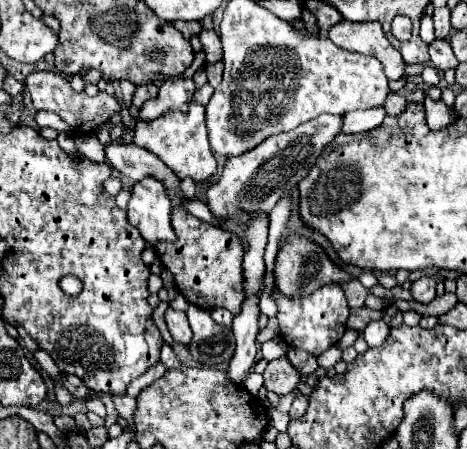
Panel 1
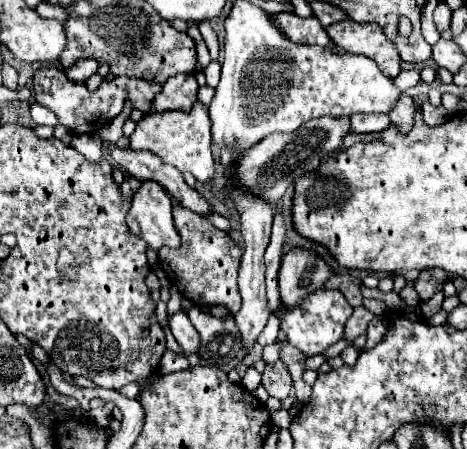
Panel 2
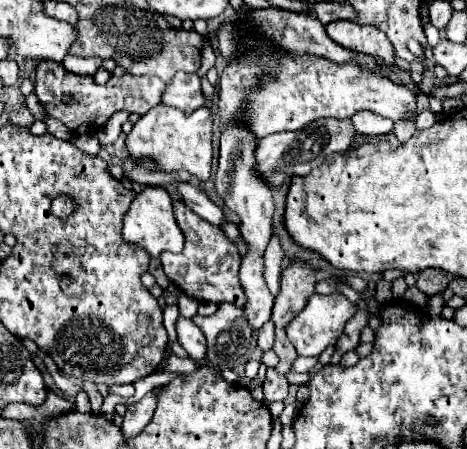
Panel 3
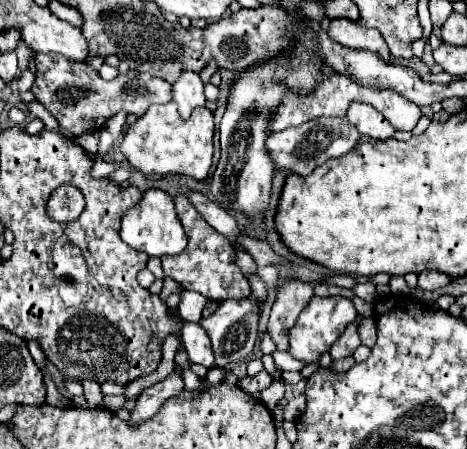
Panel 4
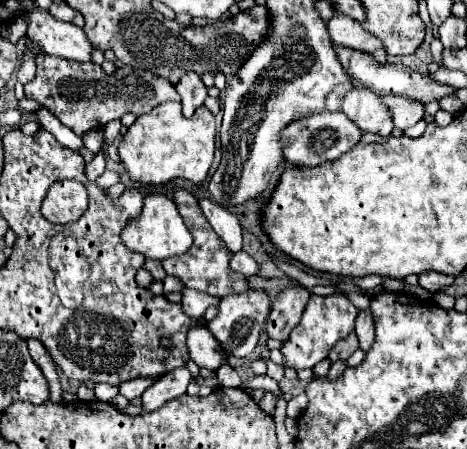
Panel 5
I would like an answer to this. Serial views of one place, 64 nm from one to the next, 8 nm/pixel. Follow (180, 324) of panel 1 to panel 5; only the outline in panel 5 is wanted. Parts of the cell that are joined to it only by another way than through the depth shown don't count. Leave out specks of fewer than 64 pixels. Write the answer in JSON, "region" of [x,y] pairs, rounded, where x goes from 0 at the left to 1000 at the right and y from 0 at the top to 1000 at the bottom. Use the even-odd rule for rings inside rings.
{"region":[[[433,722],[407,731],[407,739],[403,739],[403,780],[407,780],[407,797],[428,820],[467,824],[475,811],[488,811],[488,793],[471,775],[467,757]]]}

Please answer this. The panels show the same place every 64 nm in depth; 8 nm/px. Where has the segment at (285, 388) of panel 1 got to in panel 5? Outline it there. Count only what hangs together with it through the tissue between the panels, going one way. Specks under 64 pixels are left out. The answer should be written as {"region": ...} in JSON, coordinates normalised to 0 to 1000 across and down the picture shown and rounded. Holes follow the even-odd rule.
{"region":[[[570,873],[570,882],[552,895],[552,904],[557,904],[557,913],[565,913],[574,927],[587,927],[587,913],[591,913],[591,891],[595,891],[595,882],[591,882],[591,878]]]}

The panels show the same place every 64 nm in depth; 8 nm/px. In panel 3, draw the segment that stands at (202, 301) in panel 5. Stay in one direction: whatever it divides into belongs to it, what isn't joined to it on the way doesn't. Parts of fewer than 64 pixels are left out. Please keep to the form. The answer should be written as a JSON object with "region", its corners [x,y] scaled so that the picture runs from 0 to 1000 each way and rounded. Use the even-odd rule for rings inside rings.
{"region":[[[385,655],[385,668],[381,668],[381,686],[385,686],[385,704],[390,708],[415,708],[420,695],[424,695],[424,677],[428,668],[415,668],[411,659],[403,655]]]}

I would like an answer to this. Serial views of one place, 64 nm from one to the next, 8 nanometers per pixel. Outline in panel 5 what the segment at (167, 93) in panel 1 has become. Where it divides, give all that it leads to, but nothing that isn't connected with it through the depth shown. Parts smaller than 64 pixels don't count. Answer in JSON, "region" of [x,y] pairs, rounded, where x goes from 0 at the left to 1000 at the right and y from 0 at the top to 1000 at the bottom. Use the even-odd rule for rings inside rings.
{"region":[[[403,160],[381,187],[377,187],[381,209],[390,214],[390,236],[394,236],[394,258],[407,263],[420,241],[428,241],[445,214],[445,196],[437,192],[433,174],[420,160]]]}

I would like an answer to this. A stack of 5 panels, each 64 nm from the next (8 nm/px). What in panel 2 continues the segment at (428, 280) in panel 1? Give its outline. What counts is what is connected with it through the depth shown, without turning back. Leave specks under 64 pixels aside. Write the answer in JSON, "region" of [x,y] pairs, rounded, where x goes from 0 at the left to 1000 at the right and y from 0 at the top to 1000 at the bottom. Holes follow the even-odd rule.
{"region":[[[912,597],[899,606],[899,615],[891,619],[887,628],[887,641],[891,650],[899,655],[899,664],[912,673],[921,668],[934,650],[946,646],[946,637],[955,633],[959,624],[959,610],[946,601],[946,597]]]}

